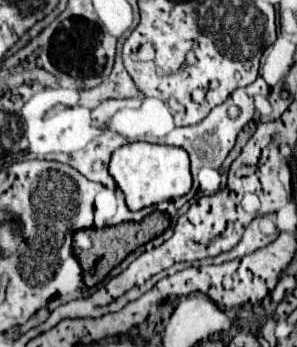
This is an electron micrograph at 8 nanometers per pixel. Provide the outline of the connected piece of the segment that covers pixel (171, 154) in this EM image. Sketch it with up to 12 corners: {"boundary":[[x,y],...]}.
{"boundary":[[131,142],[109,174],[137,212],[191,190],[183,148]]}

